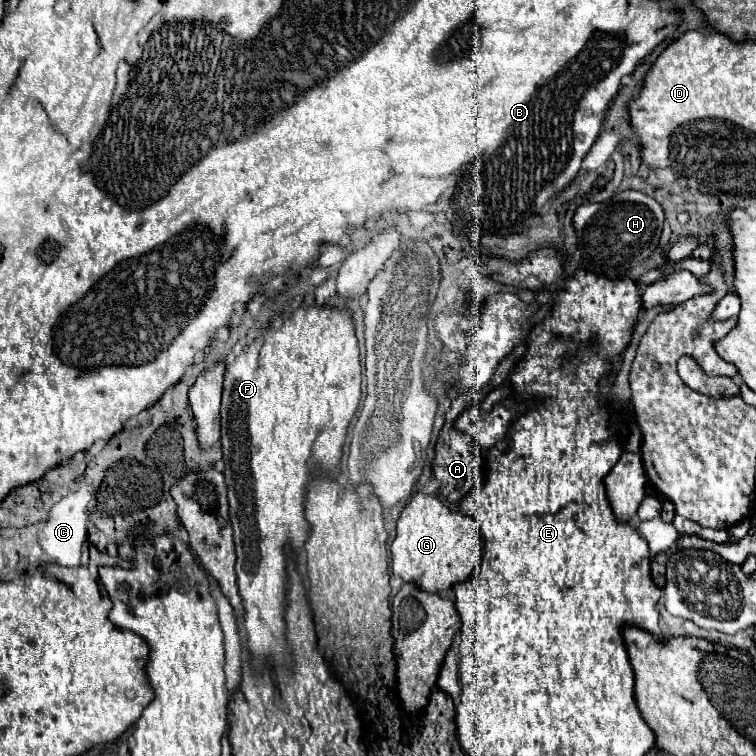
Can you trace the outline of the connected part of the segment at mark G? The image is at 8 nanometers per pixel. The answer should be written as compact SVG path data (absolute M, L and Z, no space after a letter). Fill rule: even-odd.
M414 494L414 498L404 506L396 520L396 538L390 544L392 556L392 574L400 576L404 582L414 582L418 588L428 592L444 592L454 584L466 582L468 576L476 570L482 556L482 536L476 528L476 522L470 516L454 514L442 500L428 494Z

